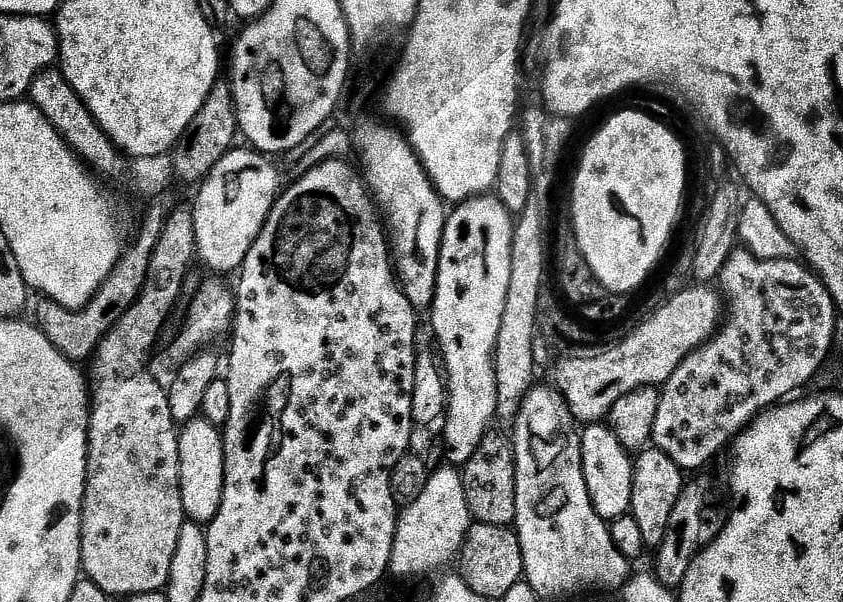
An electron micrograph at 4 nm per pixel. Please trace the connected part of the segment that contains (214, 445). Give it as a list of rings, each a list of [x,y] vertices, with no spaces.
[[[193,418],[179,429],[180,485],[184,515],[191,523],[207,526],[222,506],[224,493],[224,437],[221,429],[203,418]]]

